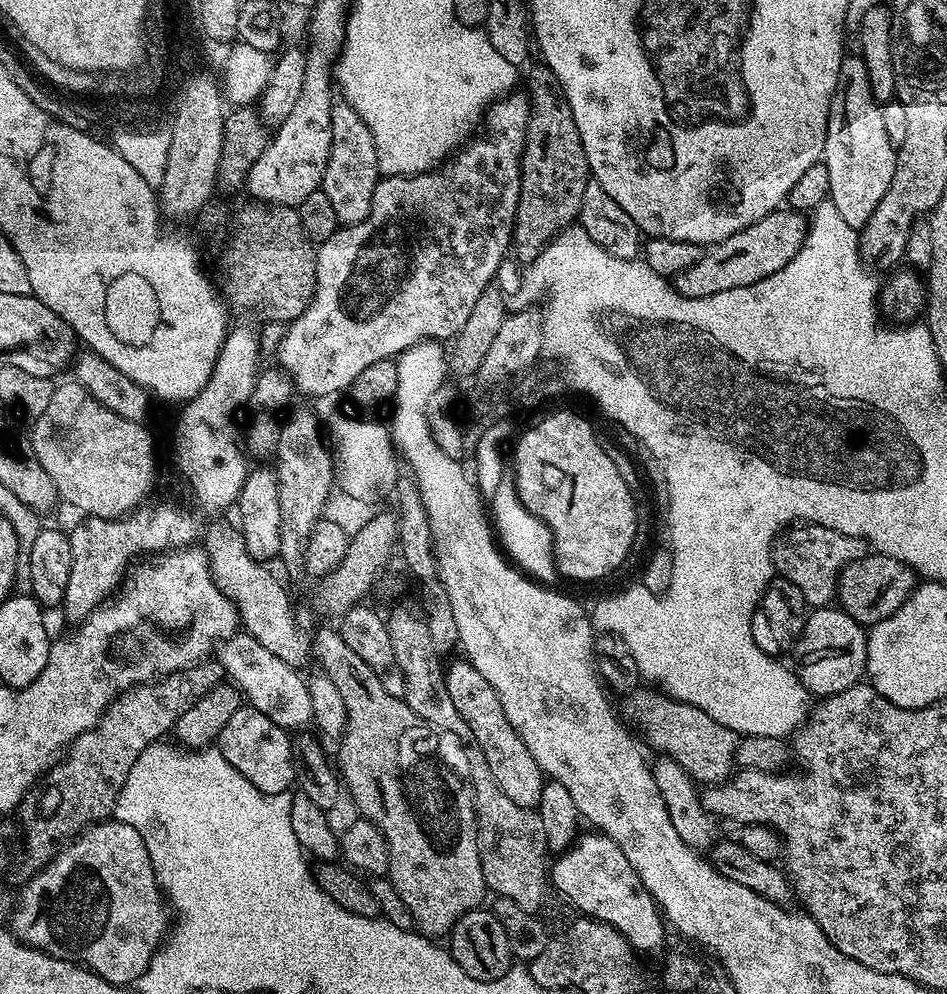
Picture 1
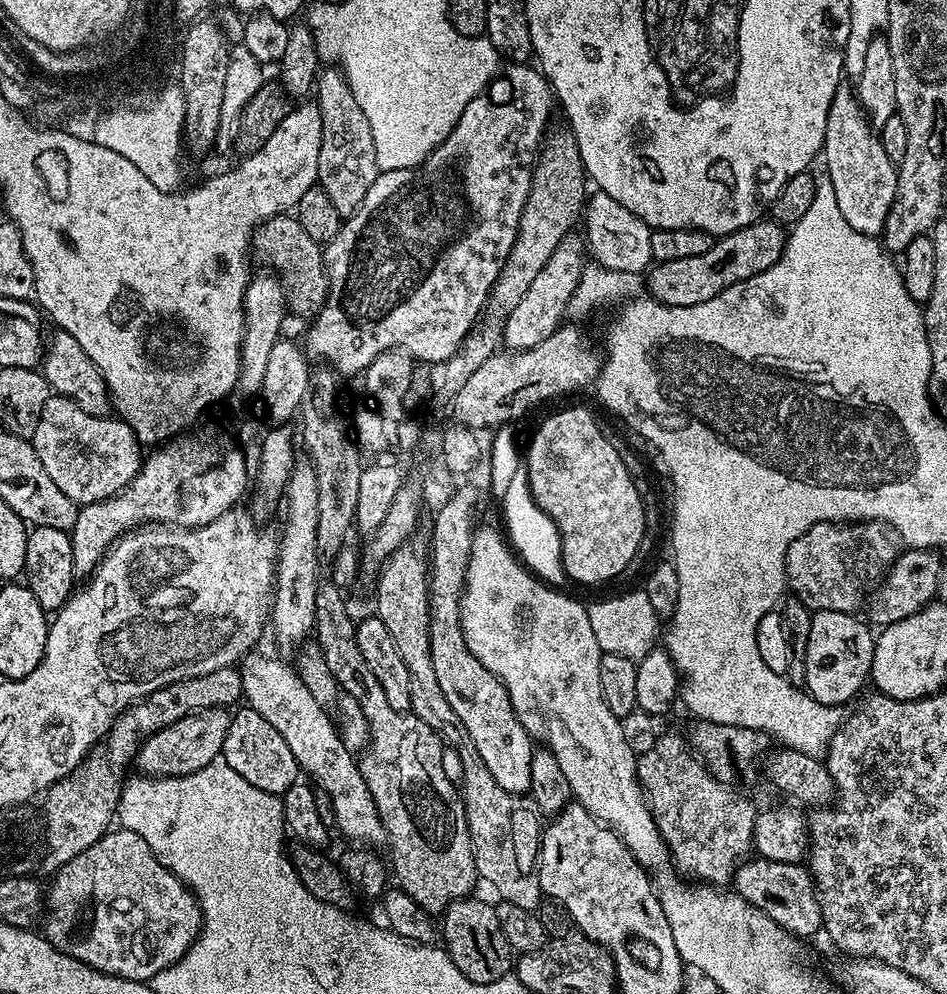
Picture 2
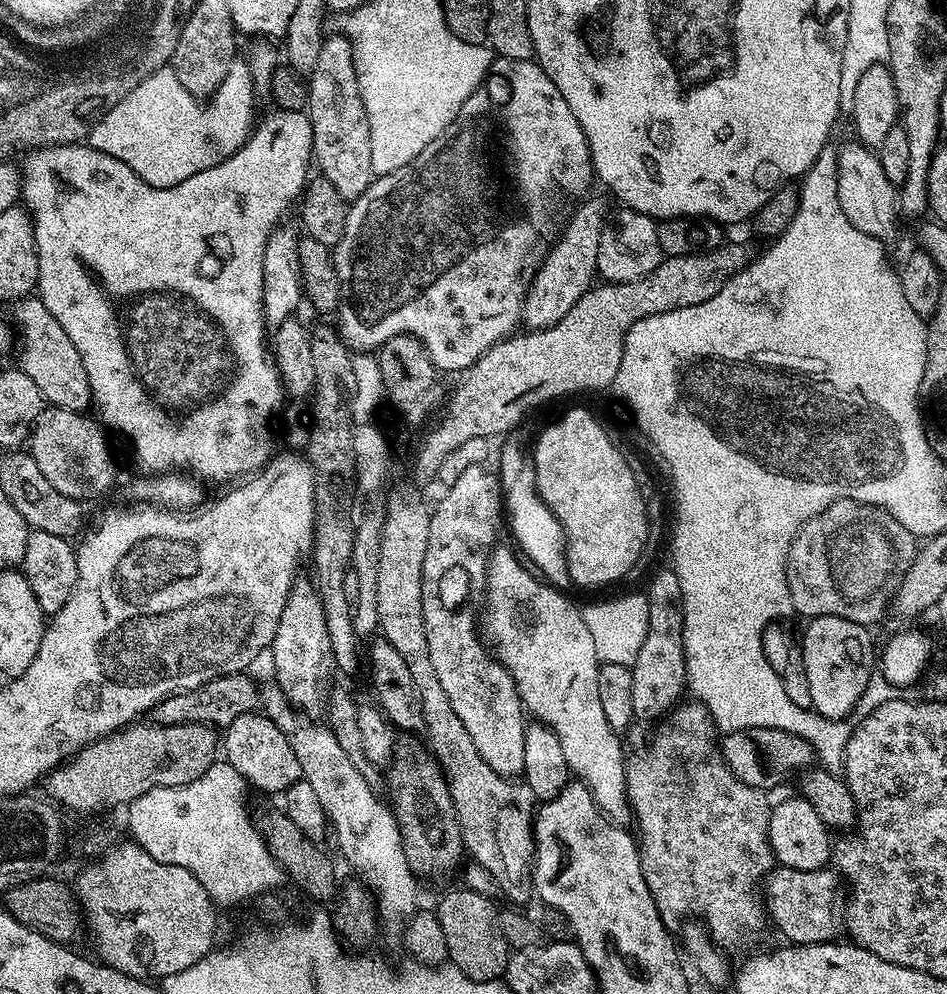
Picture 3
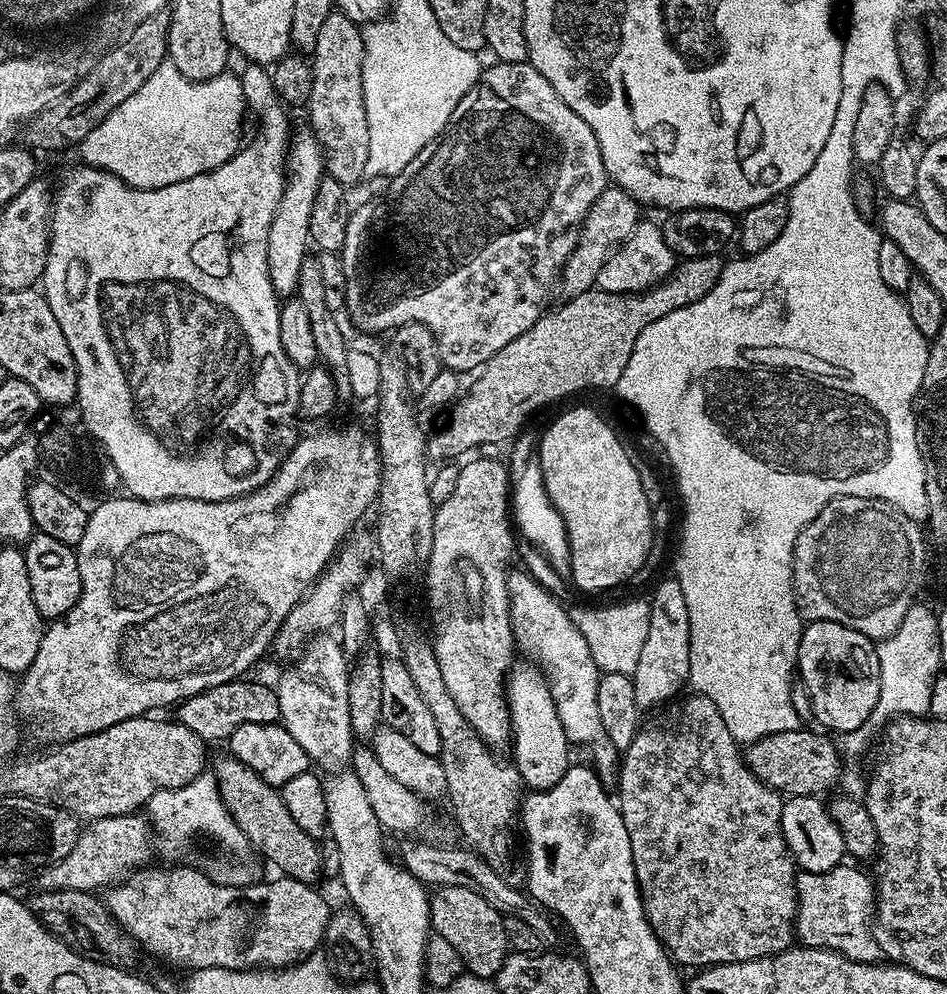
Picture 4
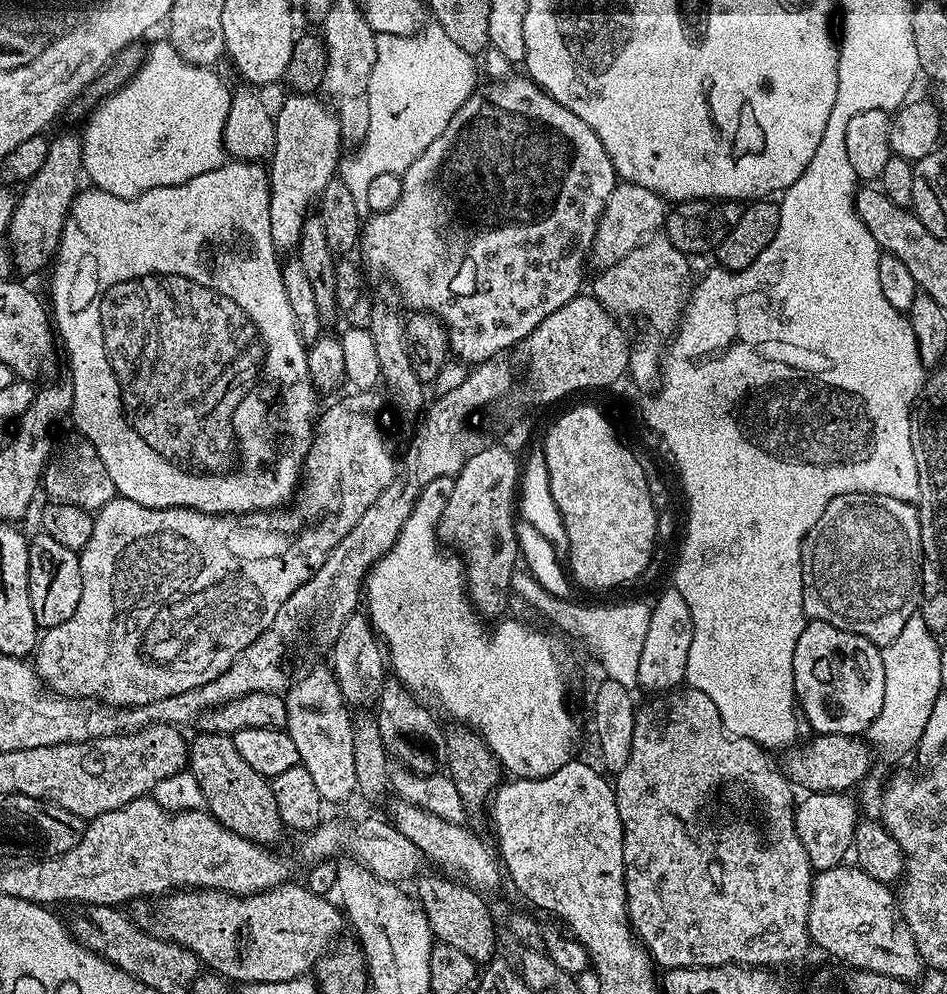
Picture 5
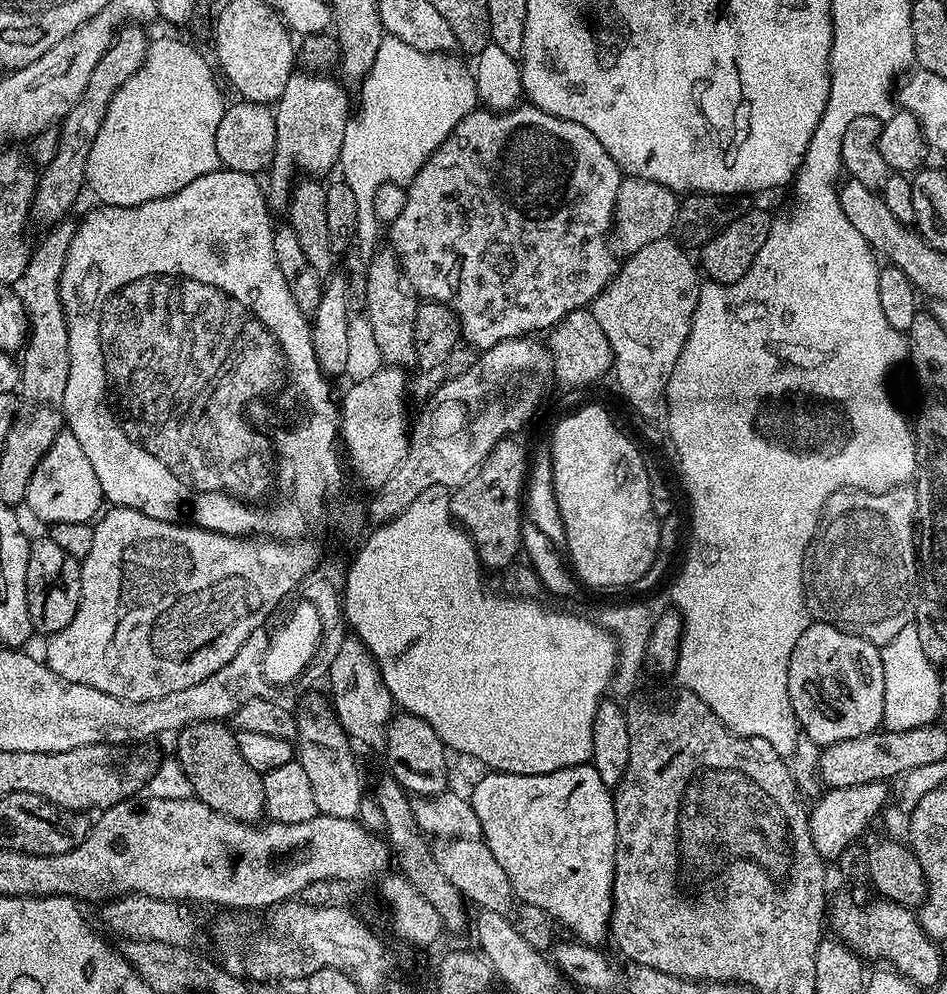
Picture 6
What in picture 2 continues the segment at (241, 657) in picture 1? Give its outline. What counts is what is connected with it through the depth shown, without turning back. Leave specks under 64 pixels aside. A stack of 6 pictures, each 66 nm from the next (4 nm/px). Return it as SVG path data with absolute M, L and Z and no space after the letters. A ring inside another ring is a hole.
M256 655L245 656L238 665L244 687L243 699L246 701L247 707L262 714L262 718L266 718L266 722L270 722L270 726L274 726L274 730L278 730L278 734L282 734L282 738L286 738L286 746L290 746L290 754L294 754L301 769L307 775L309 772L313 776L311 779L314 781L315 787L329 796L330 802L333 803L333 812L336 815L335 827L340 828L341 834L349 836L352 842L363 842L368 846L376 846L372 844L383 845L386 837L380 815L374 806L374 798L362 778L357 757L350 750L346 750L337 725L332 725L331 718L324 713L327 712L325 705L314 702L314 694L310 694L310 690L306 690L299 675L291 667L288 669L282 661L275 660L272 656Z

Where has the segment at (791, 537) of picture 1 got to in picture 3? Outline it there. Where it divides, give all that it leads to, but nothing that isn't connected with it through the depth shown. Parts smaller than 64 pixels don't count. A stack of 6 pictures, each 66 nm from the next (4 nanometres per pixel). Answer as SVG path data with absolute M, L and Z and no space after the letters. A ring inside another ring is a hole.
M856 500L834 502L798 530L788 551L786 582L792 611L797 617L833 616L846 618L846 622L873 626L893 607L896 592L902 586L917 551L918 537L886 510L875 508L873 504L860 504Z

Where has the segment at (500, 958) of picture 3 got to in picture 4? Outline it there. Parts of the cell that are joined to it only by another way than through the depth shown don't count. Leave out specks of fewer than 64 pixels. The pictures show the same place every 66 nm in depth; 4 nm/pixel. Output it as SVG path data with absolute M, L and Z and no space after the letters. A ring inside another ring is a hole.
M446 886L437 887L431 893L428 905L432 915L431 931L437 936L446 938L454 950L458 950L458 958L462 958L465 969L473 976L482 976L485 978L495 978L502 962L509 956L508 935L504 929L505 917L482 894L474 894L474 890L466 890L466 886Z

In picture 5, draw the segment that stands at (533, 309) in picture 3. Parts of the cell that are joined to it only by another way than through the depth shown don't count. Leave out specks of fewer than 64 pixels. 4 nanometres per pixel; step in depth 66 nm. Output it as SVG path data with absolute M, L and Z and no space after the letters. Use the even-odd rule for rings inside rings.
M619 181L607 199L606 208L603 210L598 230L595 232L595 240L592 243L592 252L589 256L589 265L595 267L595 271L601 272L620 262L626 254L642 244L651 235L655 235L662 227L668 213L668 204L664 197L654 194L646 187Z

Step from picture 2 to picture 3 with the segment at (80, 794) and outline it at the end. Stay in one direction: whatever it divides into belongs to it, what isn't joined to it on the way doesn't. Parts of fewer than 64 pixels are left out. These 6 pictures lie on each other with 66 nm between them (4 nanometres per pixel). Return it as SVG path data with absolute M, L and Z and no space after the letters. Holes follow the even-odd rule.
M235 672L214 678L197 688L190 688L187 692L175 692L173 696L167 696L161 704L156 705L150 713L150 720L153 724L210 724L217 730L223 730L234 722L240 714L250 714L257 711L262 704L262 692L254 681L244 672Z

